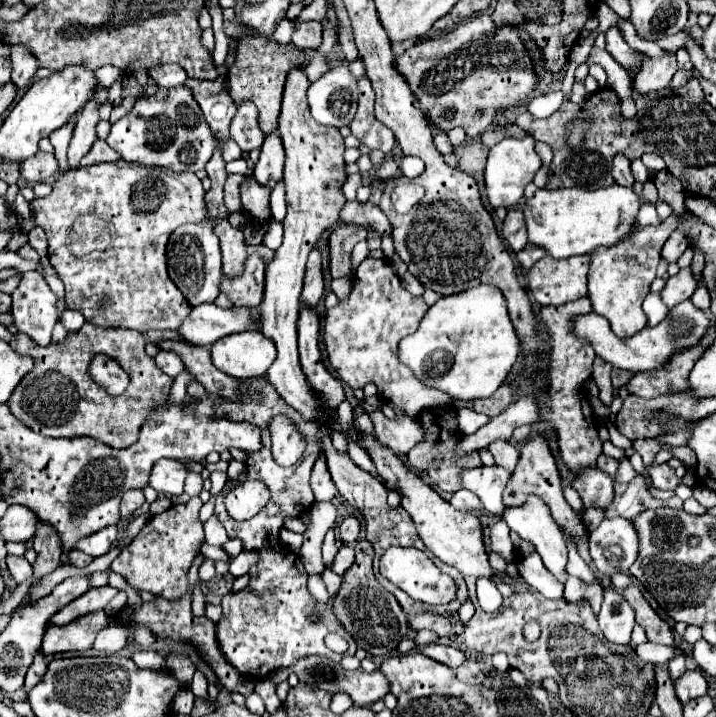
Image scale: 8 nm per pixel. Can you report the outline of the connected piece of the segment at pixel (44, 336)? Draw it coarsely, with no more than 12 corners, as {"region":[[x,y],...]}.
{"region":[[23,273],[13,319],[39,345],[51,343],[57,297],[41,273]]}

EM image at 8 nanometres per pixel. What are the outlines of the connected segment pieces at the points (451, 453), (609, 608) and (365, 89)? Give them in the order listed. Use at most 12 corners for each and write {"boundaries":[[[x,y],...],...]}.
{"boundaries":[[[455,405],[423,409],[423,439],[407,455],[437,489],[461,489],[479,451],[457,455],[463,439]],[[603,591],[599,627],[611,643],[629,643],[633,607]],[[369,79],[349,129],[369,149],[391,153],[395,135],[375,119]]]}

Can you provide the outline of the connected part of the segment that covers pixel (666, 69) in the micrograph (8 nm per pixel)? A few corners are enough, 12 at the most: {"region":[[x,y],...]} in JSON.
{"region":[[675,53],[649,57],[635,77],[639,93],[665,89],[677,73]]}

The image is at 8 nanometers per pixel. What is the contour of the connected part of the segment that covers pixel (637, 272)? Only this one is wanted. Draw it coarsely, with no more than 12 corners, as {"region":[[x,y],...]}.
{"region":[[683,215],[637,227],[591,255],[589,299],[617,337],[647,325],[641,303]]}

